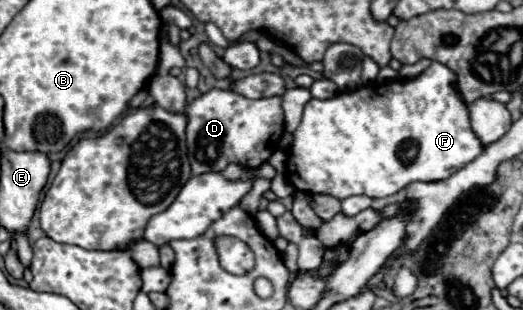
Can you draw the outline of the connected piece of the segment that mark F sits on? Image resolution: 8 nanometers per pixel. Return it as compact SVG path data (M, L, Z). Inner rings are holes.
M433 62L411 80L397 78L391 82L371 82L351 92L339 92L327 100L311 98L287 152L285 176L289 184L301 192L329 194L343 200L359 194L385 198L411 182L437 182L449 178L483 152L483 144L471 128L469 108L455 86L455 72L445 64Z

